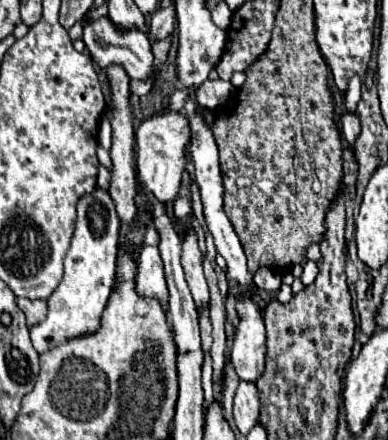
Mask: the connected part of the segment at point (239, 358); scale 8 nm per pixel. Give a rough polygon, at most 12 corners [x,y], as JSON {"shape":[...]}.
{"shape":[[243,307],[231,363],[241,381],[255,383],[265,365],[265,323]]}

